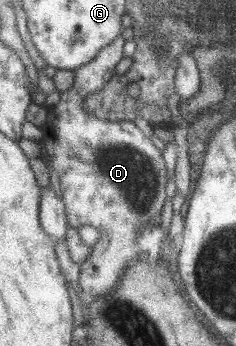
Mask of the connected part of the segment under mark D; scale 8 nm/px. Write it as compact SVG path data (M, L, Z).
M120 36L102 49L94 61L75 70L74 87L61 92L60 101L52 106L52 115L56 119L48 121L53 127L44 129L44 143L50 151L47 155L60 175L70 226L80 229L92 225L101 233L94 252L81 265L80 286L90 299L112 295L120 285L125 269L146 257L144 249L138 247L138 237L142 229L152 227L152 221L160 217L168 197L169 169L151 136L140 131L134 122L108 122L83 106L88 94L101 90L115 76L114 67L125 58L124 43L126 39Z

